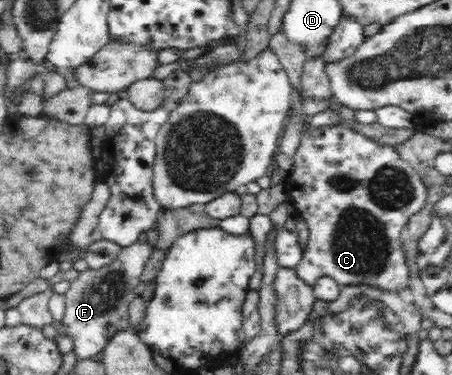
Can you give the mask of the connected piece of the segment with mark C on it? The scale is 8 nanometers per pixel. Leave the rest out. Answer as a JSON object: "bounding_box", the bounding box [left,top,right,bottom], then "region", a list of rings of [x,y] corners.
{"bounding_box":[282,125,427,292],"region":[[[345,125],[302,132],[301,145],[294,156],[292,173],[282,182],[289,189],[314,188],[314,198],[306,198],[306,212],[295,212],[306,219],[308,234],[303,258],[293,268],[303,284],[312,287],[317,278],[329,276],[339,285],[344,283],[372,283],[386,289],[405,292],[408,277],[404,253],[400,246],[400,231],[407,220],[422,209],[427,188],[418,171],[400,156],[395,146],[372,137],[353,132]]]}

